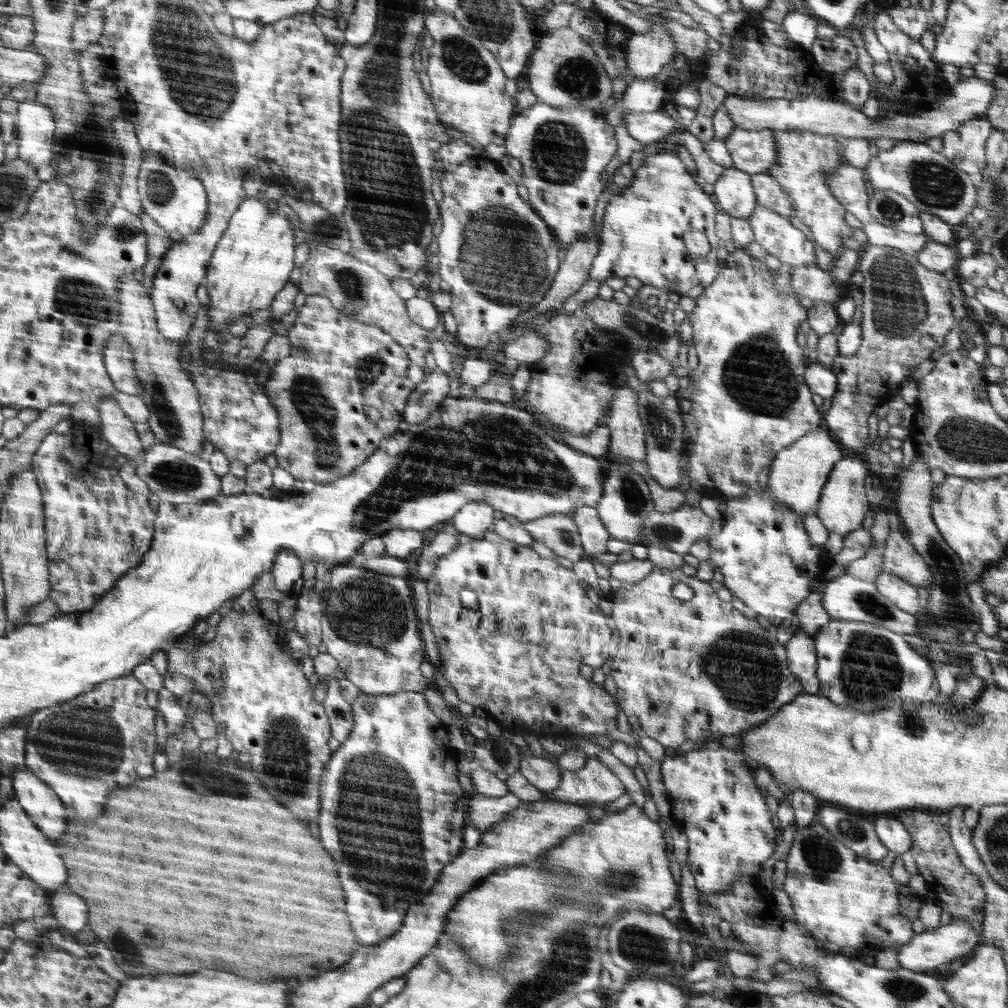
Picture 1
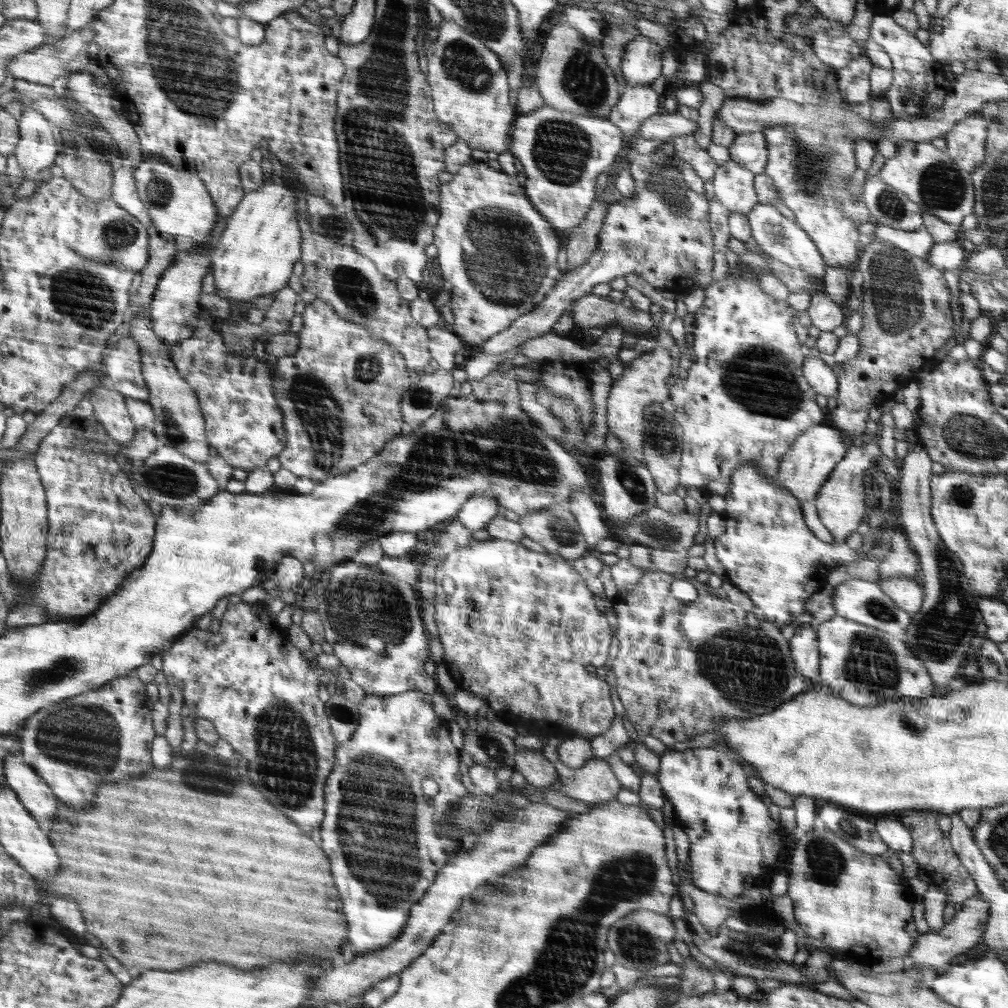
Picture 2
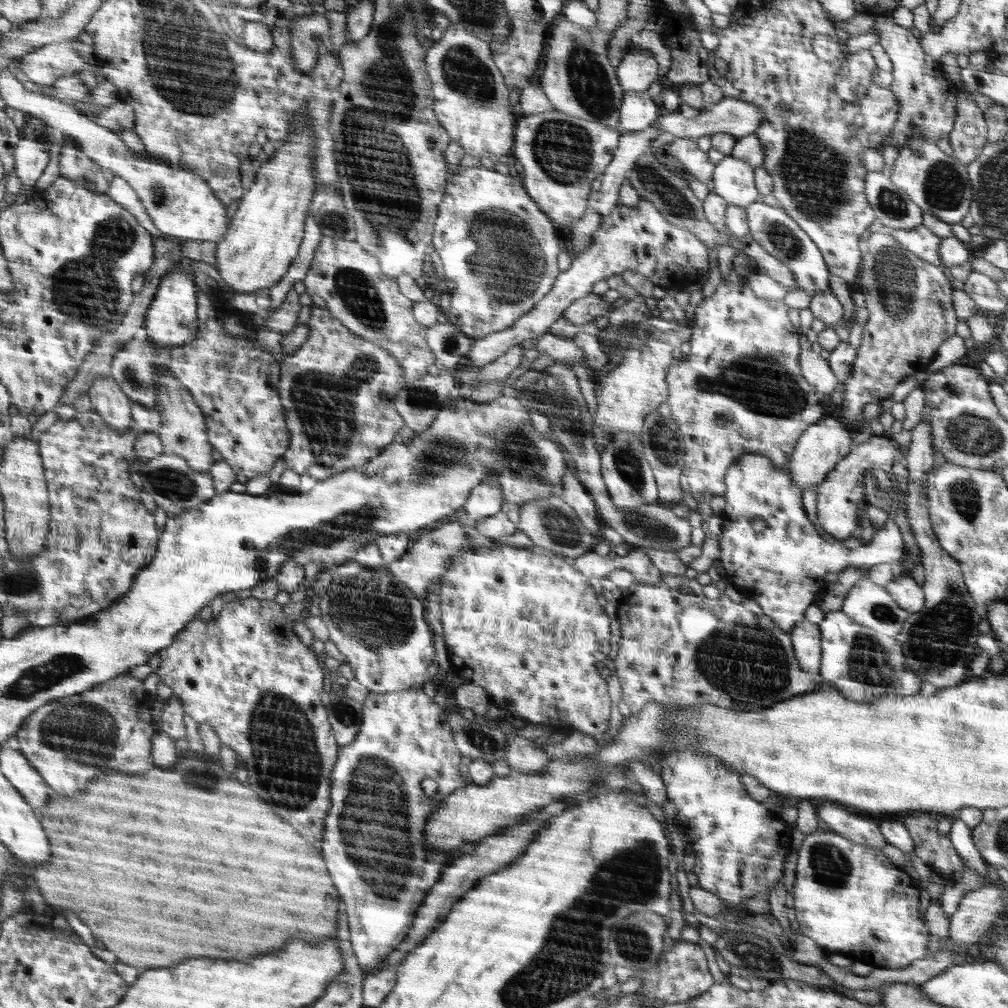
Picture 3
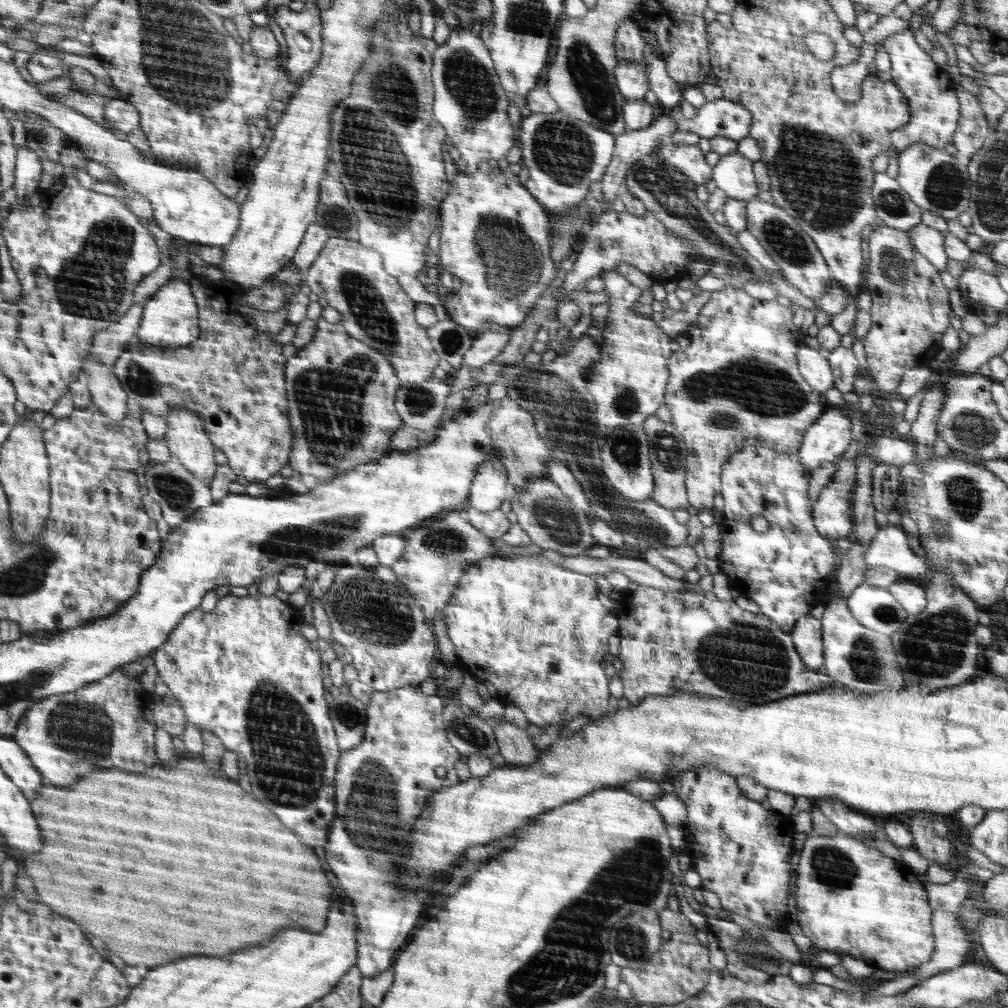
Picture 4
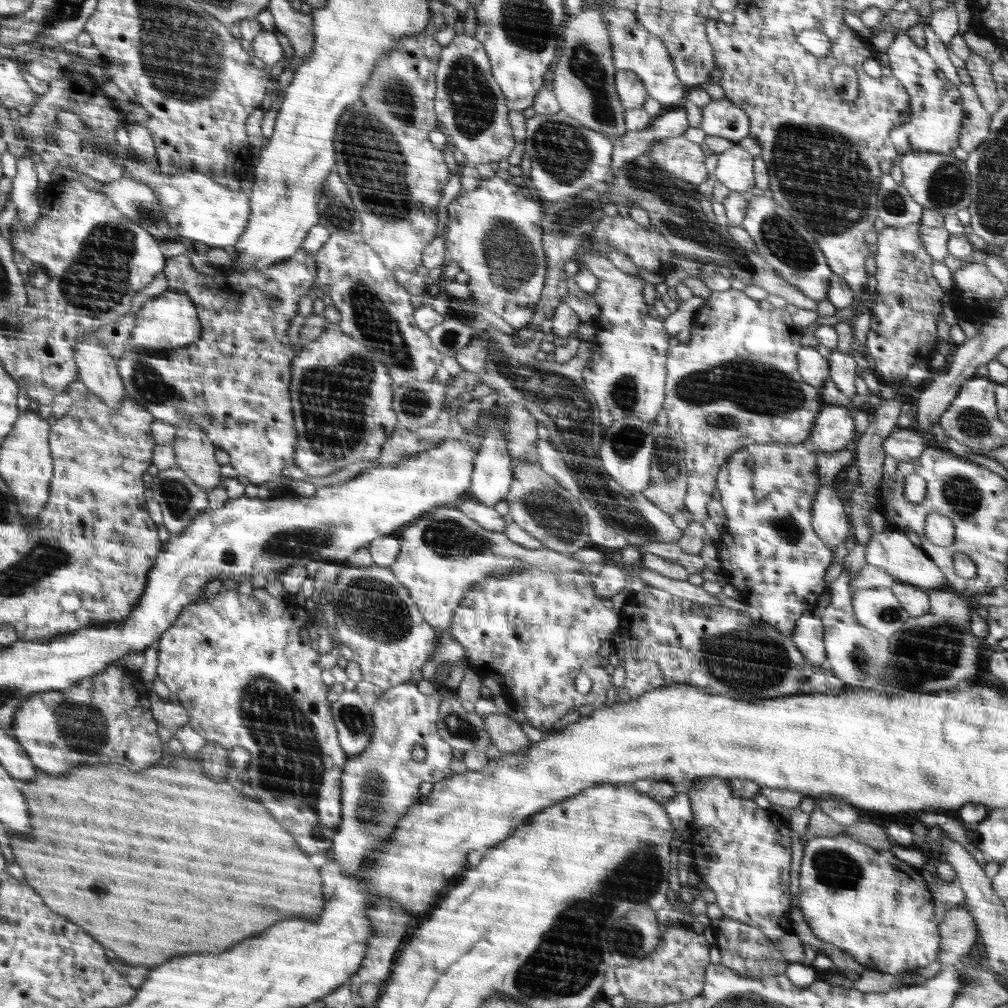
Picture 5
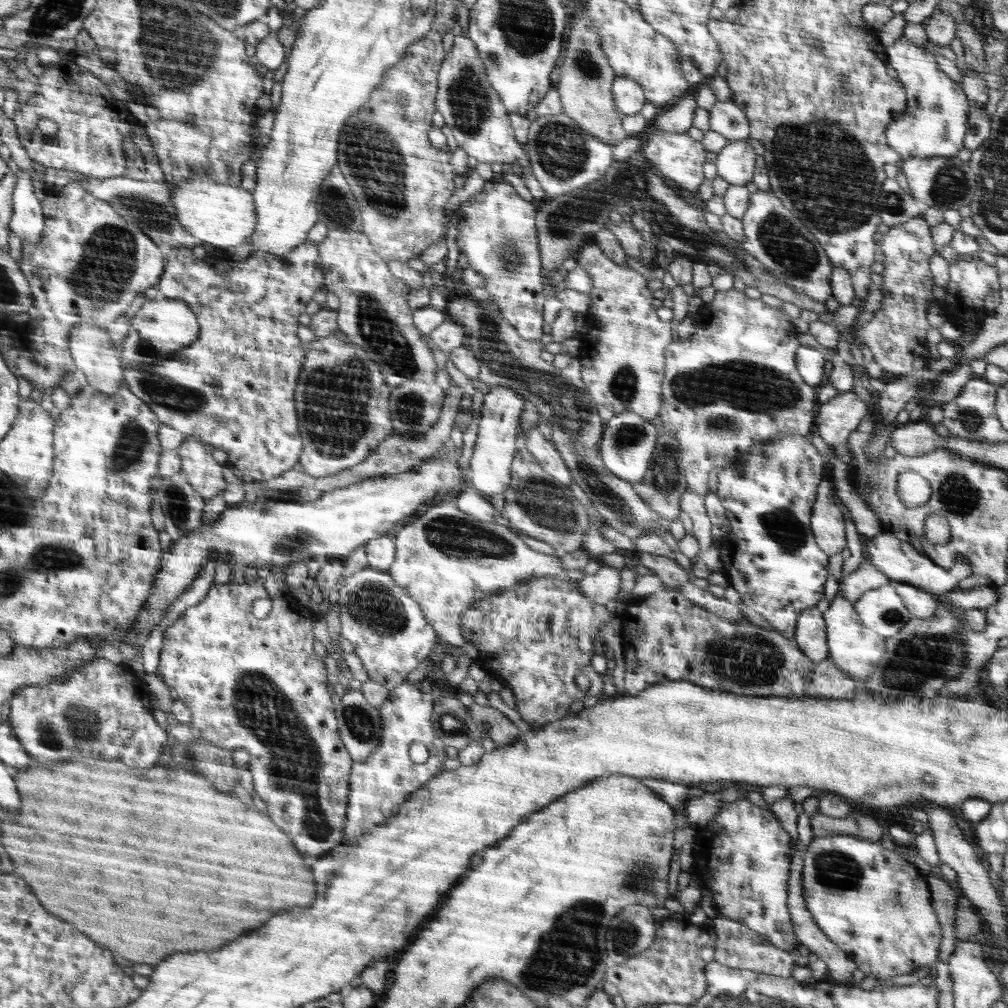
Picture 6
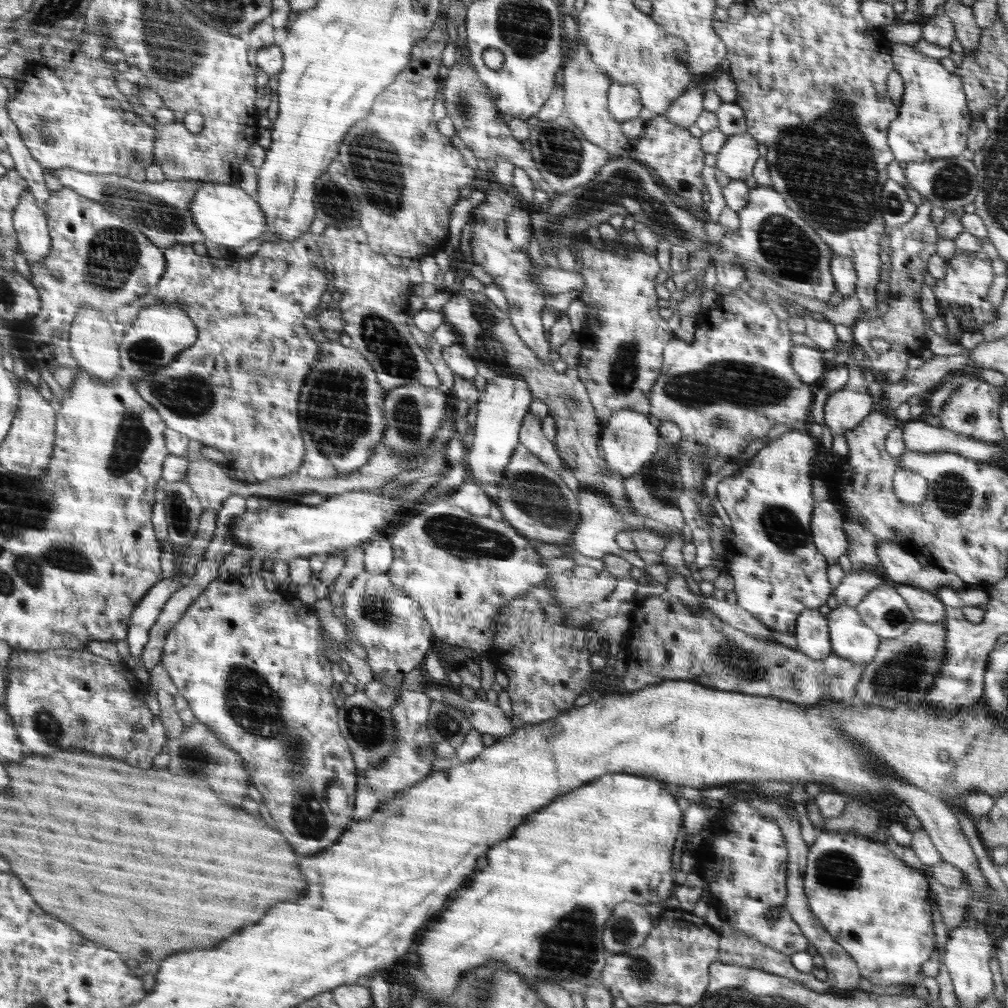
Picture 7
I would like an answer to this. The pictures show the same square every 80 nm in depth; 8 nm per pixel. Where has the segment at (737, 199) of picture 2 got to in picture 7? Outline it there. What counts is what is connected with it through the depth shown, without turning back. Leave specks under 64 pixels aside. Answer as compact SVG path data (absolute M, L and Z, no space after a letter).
M748 132L726 138L724 147L716 155L716 168L725 172L731 180L745 180L753 174L755 162L760 158L758 142Z

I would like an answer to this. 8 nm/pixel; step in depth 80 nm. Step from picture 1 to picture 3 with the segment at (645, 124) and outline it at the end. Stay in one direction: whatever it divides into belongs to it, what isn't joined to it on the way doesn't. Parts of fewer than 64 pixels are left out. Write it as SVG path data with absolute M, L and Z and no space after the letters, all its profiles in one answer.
M724 98L708 109L702 108L698 112L698 117L694 119L684 118L677 110L666 114L666 116L660 115L653 124L660 127L662 133L666 132L666 134L672 134L673 137L677 138L689 137L697 140L702 136L712 136L712 134L718 134L718 132L724 132L724 134L730 134L730 136L739 139L753 134L760 127L760 123L762 123L762 110L734 98Z

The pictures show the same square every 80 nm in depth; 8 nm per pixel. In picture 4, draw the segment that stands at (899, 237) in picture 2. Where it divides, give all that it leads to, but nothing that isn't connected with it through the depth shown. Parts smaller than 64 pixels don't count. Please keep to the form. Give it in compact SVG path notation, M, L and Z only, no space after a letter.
M918 224L909 230L915 249L938 270L946 270L949 256L945 251L945 234L935 228Z

